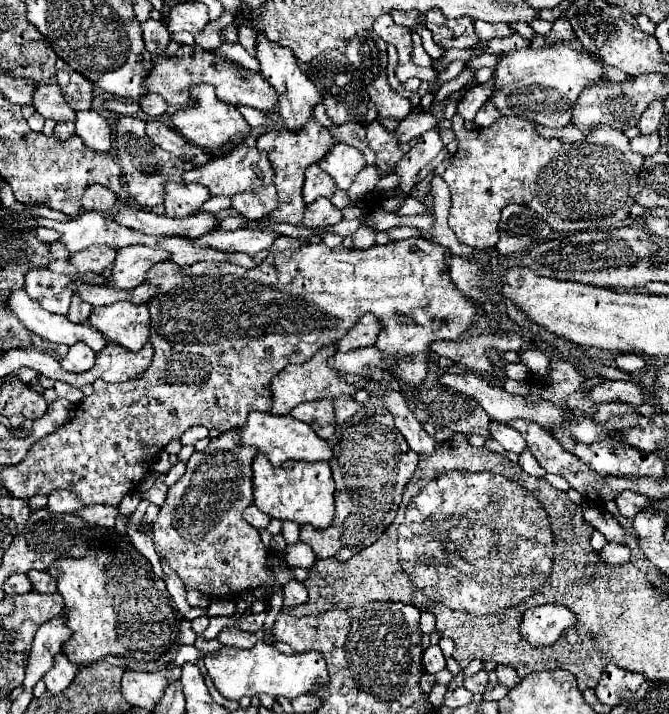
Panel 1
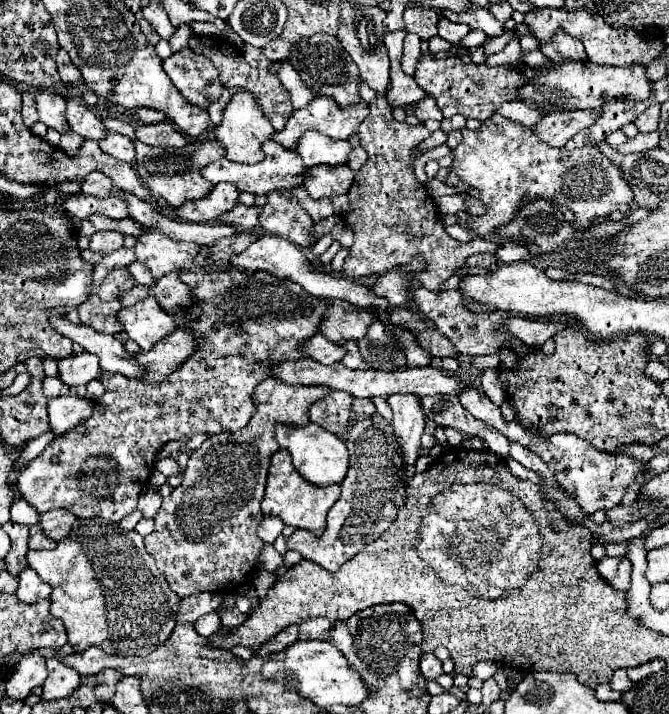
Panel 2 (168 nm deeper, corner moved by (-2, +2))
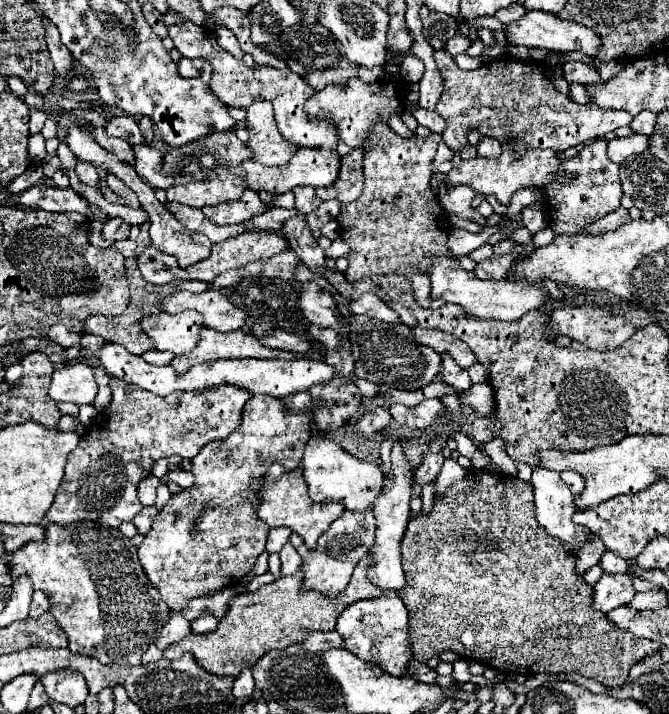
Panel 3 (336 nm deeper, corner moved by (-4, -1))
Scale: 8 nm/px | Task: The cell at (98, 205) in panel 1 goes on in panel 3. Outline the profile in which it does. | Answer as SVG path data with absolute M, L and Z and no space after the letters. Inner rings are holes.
M77 161L75 173L77 173L79 181L85 183L85 185L97 185L99 183L99 171L97 171L97 167L89 165L87 161Z

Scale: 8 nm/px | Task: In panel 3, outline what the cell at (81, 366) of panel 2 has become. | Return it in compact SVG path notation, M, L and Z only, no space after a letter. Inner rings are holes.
M79 361L63 369L55 369L49 387L49 397L57 403L91 405L97 397L97 383L93 379L93 367Z

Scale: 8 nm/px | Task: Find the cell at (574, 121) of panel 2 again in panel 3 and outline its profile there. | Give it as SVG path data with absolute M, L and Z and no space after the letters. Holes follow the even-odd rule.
M435 51L435 63L445 79L443 95L437 101L437 113L445 119L443 141L453 153L459 153L461 147L467 145L467 133L471 129L497 141L513 143L515 157L519 159L525 149L541 147L565 151L591 137L603 137L609 131L629 126L633 120L632 115L623 110L605 110L595 103L573 103L553 87L549 69L539 61L527 63L505 55L475 71L463 71L447 51Z

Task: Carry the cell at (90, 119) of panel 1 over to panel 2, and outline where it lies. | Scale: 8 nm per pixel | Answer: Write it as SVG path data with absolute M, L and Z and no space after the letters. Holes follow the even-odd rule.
M105 130L105 138L99 140L99 148L117 160L123 160L123 162L135 160L133 140L129 136L113 132L113 130Z

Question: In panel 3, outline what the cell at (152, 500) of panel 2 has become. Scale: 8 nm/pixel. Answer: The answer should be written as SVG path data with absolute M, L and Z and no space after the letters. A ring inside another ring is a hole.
M143 507L135 519L133 519L133 525L137 527L137 533L145 535L149 529L151 529L151 523L153 523L153 517L157 515L157 509L155 507Z

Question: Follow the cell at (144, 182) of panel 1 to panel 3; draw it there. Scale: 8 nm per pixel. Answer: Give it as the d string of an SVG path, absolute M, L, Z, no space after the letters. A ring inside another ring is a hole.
M233 131L227 133L209 133L189 145L171 149L165 155L163 171L175 179L173 187L167 189L167 201L177 201L189 207L205 207L205 205L219 205L225 201L241 199L245 185L245 171L241 171L241 163L251 159L249 147L245 147Z

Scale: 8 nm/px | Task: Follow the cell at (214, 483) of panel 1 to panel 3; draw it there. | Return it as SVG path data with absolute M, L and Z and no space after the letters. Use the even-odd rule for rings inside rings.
M253 395L243 407L241 427L233 431L227 439L211 441L209 445L201 447L199 455L191 459L195 475L195 483L187 489L181 489L177 495L169 499L169 503L157 513L153 519L153 529L145 535L143 543L139 545L139 561L153 583L159 589L161 599L175 611L181 611L189 599L193 597L207 597L209 593L221 591L223 587L231 587L247 575L257 557L265 551L265 541L269 527L259 521L255 515L255 491L263 483L263 475L269 465L281 463L287 471L301 465L303 449L309 441L309 423L311 413L287 413L281 399L269 395Z

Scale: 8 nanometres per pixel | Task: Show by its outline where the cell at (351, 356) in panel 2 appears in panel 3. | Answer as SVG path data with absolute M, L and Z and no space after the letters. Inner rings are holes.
M311 325L309 327L309 333L313 335L313 339L315 341L319 341L325 349L337 349L337 345L339 345L339 339L337 339L337 333L333 333L331 329L321 329L319 325Z

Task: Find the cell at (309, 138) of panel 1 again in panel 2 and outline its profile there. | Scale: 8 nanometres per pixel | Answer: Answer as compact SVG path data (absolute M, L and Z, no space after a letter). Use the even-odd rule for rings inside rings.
M317 96L317 98L315 98L309 106L305 106L303 110L295 110L295 112L291 114L287 126L285 126L281 132L275 132L275 134L271 136L271 140L279 142L281 146L287 146L287 150L297 150L295 142L297 142L307 130L315 130L315 132L319 132L319 134L325 134L325 136L333 138L333 140L347 138L349 134L353 134L353 132L357 130L357 126L367 118L367 114L369 114L369 106L367 106L363 100L339 110L339 106L337 106L329 96Z

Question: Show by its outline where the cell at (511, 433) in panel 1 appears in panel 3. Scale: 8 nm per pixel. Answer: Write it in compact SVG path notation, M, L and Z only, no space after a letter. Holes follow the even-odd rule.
M541 467L533 469L533 493L535 493L535 511L537 511L537 521L541 523L541 527L555 537L557 541L561 541L563 549L569 551L571 555L579 555L581 547L593 537L589 529L585 529L583 525L575 525L573 523L573 515L577 513L577 509L573 507L573 493L571 489L561 481L559 473L555 471L547 471Z

